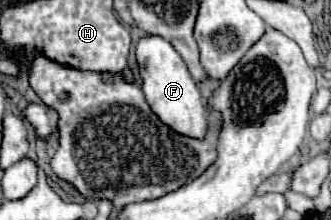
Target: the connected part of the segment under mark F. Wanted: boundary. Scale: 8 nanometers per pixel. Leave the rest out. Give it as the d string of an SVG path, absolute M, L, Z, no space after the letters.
M146 35L136 45L136 61L142 77L142 91L150 109L158 115L162 123L174 129L180 135L202 139L208 129L206 121L206 105L198 91L196 81L188 73L188 67L180 53L160 35Z

